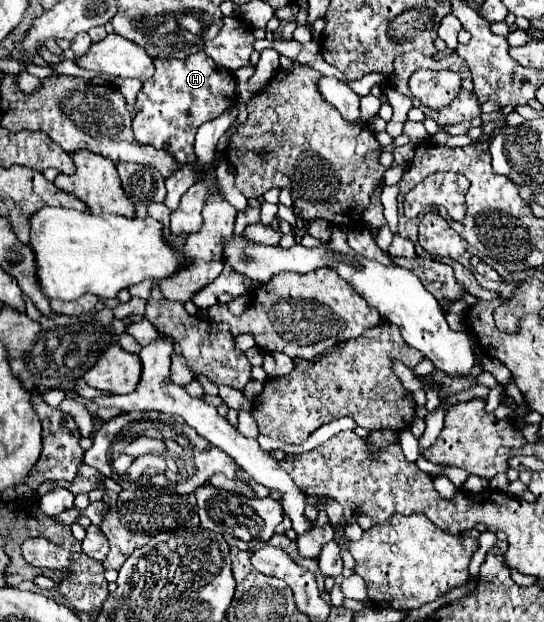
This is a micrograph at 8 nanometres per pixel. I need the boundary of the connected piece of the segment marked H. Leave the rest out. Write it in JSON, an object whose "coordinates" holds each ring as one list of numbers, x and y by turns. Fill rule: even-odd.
{"coordinates":[[203,51,177,61,177,59,157,59,155,75,143,83,143,89,137,95,137,115,133,119,135,139,143,145,153,145,171,153,179,163,193,163,193,141,195,131,235,107,239,99,237,79,225,67,219,67]]}

